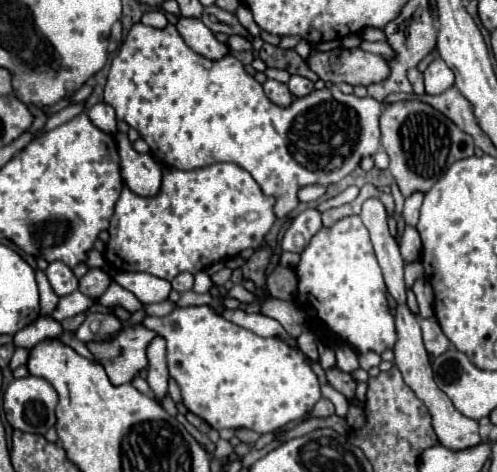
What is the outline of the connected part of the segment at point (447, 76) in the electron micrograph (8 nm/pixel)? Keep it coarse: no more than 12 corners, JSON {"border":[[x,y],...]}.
{"border":[[432,60],[424,72],[426,94],[442,94],[454,72]]}

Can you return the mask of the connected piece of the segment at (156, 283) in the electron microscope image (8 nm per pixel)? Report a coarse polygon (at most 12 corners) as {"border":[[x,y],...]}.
{"border":[[120,272],[114,280],[144,302],[164,302],[170,282],[146,272]]}

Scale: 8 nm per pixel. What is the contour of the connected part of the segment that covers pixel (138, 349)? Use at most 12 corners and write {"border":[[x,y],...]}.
{"border":[[144,324],[114,338],[86,342],[114,386],[148,368],[146,348],[158,334]]}

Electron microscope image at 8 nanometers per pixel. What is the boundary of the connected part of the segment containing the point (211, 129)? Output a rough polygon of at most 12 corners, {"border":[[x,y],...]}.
{"border":[[134,24],[104,102],[164,166],[234,162],[274,214],[380,146],[382,104],[282,108],[232,54]]}

